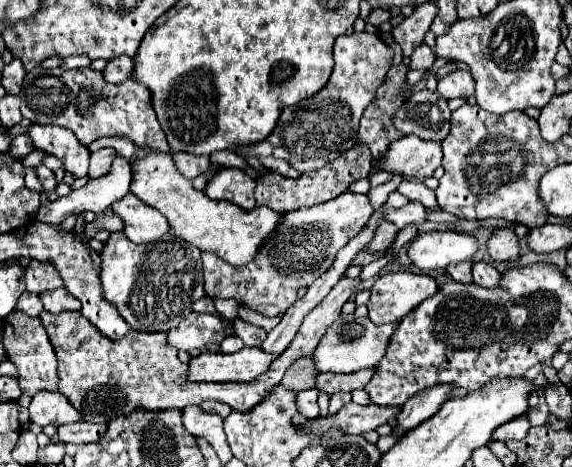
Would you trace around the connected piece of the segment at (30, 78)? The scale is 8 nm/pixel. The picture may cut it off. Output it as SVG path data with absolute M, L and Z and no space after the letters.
M38 66L26 74L20 98L24 118L28 118L32 124L64 126L72 130L84 146L102 136L126 136L136 146L168 152L168 142L152 110L150 94L136 80L108 84L104 82L102 72L94 72L92 68L44 70Z

